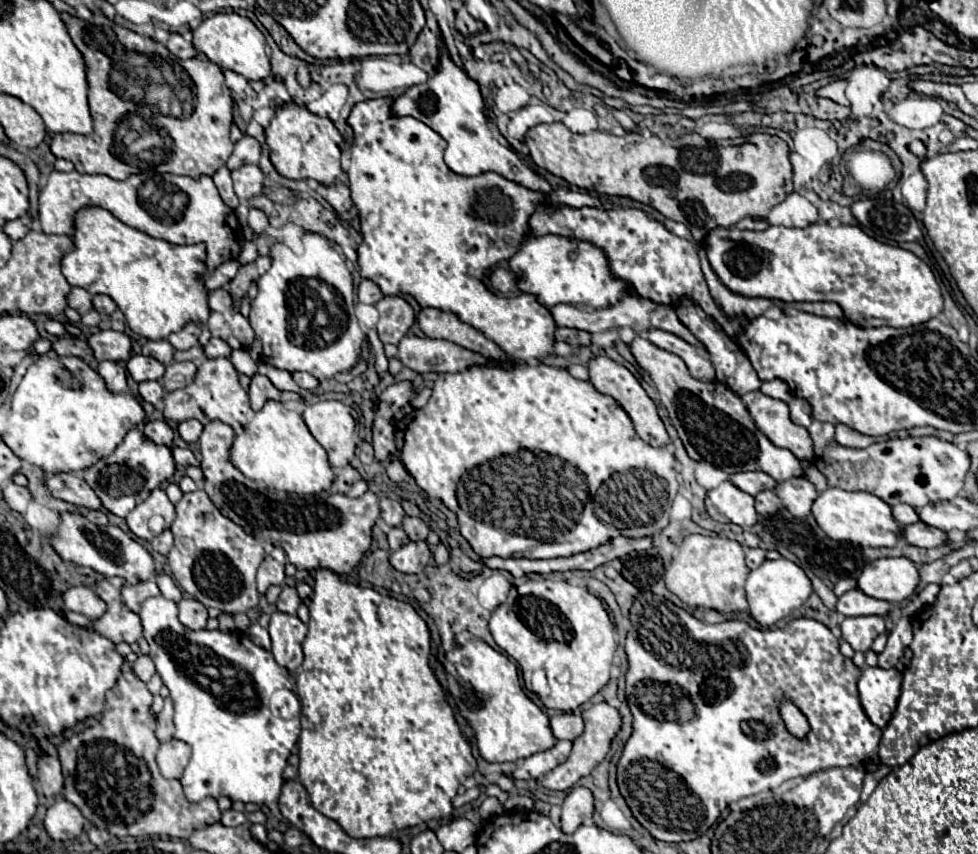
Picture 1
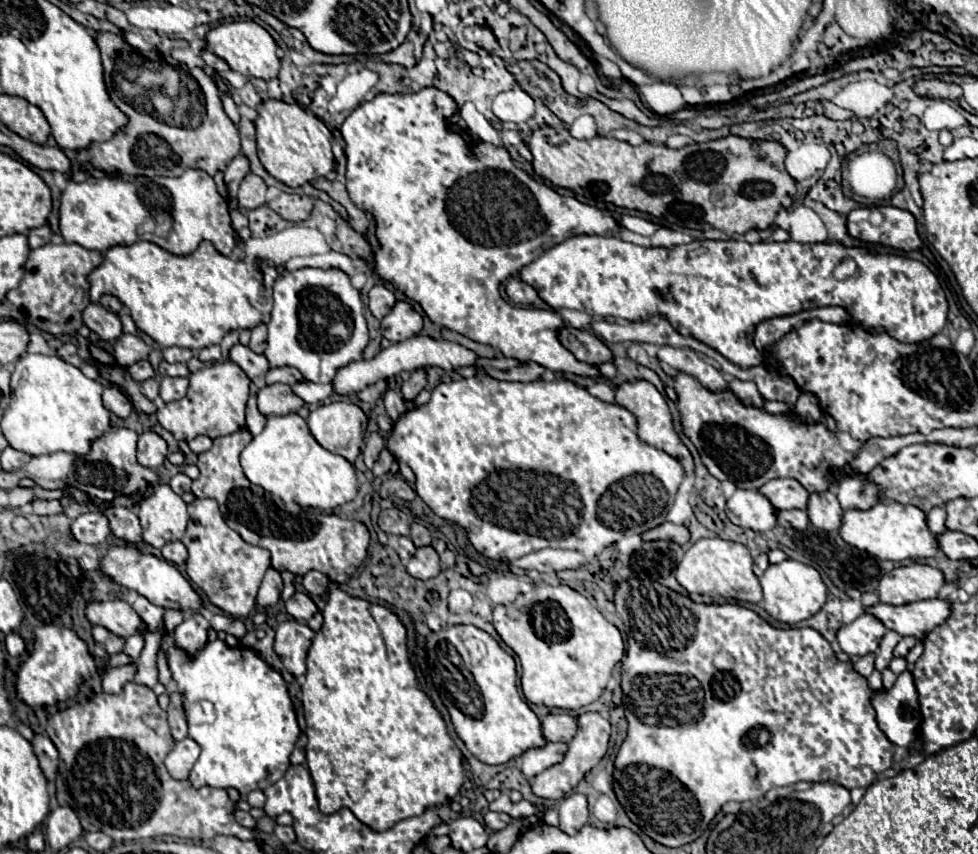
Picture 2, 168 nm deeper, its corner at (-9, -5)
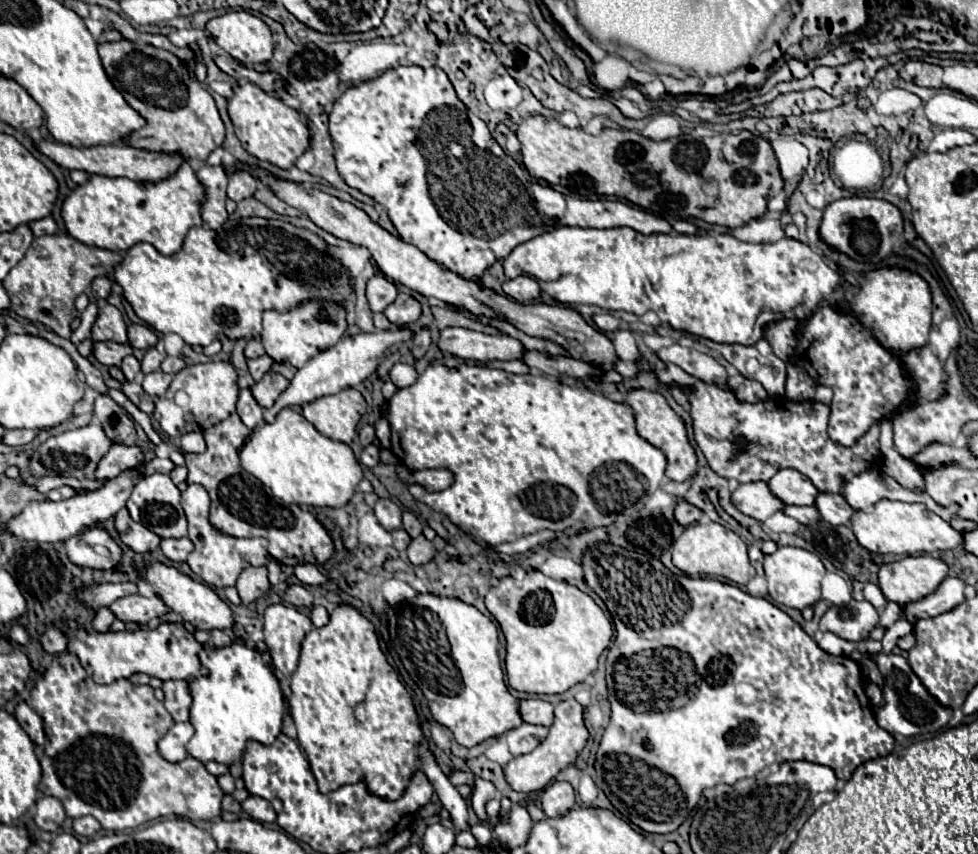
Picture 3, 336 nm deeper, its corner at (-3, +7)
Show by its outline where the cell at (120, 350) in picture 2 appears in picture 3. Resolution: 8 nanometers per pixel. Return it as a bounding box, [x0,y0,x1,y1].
[129,324,159,350]

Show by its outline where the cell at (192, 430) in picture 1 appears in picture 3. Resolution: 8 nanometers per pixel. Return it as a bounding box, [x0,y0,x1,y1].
[181,432,205,454]

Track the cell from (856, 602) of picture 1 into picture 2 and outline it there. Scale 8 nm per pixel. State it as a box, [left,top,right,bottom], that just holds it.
[865,598,949,638]

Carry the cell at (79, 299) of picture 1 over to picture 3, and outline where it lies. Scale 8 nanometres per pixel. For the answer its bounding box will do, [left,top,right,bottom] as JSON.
[93,304,127,344]

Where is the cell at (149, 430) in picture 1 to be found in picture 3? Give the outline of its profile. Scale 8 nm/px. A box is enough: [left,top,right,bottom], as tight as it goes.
[93,444,143,480]

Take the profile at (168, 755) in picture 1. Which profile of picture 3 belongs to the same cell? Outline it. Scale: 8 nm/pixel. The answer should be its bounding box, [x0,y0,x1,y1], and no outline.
[159,722,193,762]

